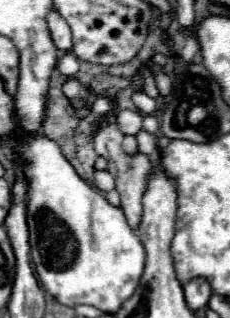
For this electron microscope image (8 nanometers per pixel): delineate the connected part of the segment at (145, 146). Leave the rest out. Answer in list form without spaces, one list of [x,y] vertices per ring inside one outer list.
[[[139,132],[137,134],[137,142],[139,142],[139,148],[137,148],[137,152],[141,152],[141,154],[153,154],[153,152],[157,152],[157,136],[155,134],[149,134],[149,132]]]

